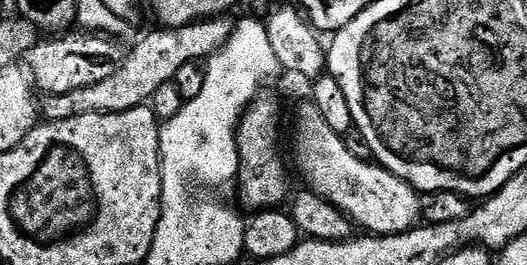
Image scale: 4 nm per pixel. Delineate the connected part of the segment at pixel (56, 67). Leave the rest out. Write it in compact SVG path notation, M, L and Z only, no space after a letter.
M68 32L66 35L56 36L54 39L40 40L27 52L25 61L31 70L31 80L35 82L40 90L44 89L44 94L56 97L65 95L73 91L81 91L83 87L93 87L95 83L101 83L109 79L123 66L125 51L111 37L98 37L95 33L75 33Z

